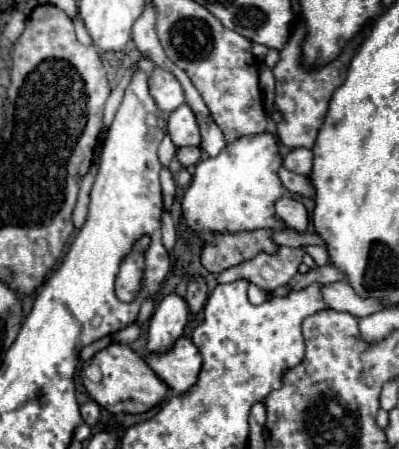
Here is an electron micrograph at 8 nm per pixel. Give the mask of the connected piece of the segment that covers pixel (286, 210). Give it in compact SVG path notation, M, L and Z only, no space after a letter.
M280 196L280 200L276 200L276 216L296 232L306 232L310 226L310 212L306 206L288 196Z

